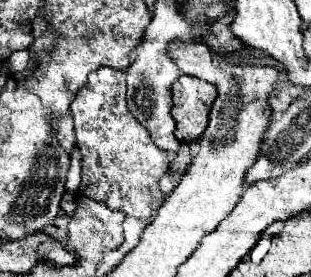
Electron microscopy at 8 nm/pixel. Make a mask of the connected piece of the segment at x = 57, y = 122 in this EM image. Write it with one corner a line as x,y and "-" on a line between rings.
60,117
60,119
52,119
52,127
58,131
58,141
60,145
72,153
74,145
76,145
76,139
74,139
74,123
72,123
72,117

